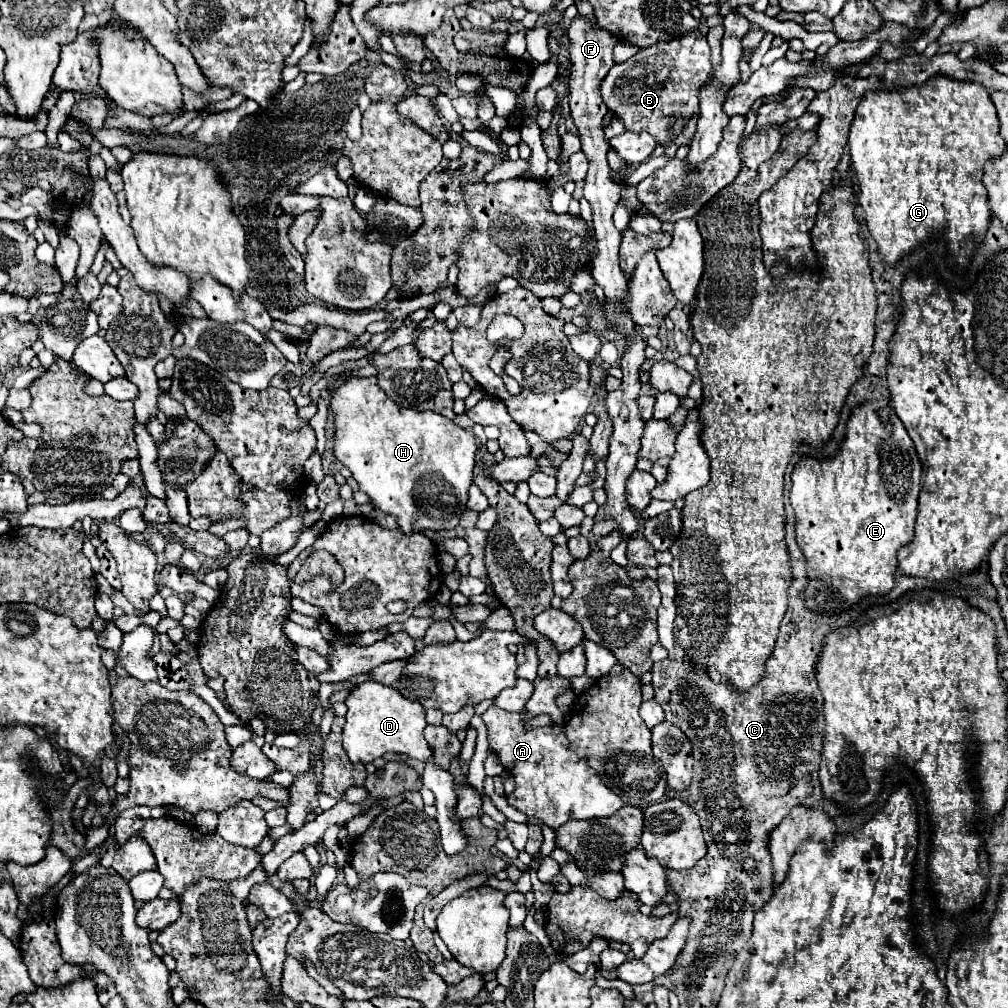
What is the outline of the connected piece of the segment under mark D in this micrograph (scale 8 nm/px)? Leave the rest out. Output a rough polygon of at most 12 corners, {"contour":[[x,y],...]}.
{"contour":[[376,681],[346,699],[352,763],[426,761],[424,707]]}

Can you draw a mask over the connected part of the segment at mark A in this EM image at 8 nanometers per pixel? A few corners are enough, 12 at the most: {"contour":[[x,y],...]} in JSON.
{"contour":[[490,707],[488,741],[514,773],[508,805],[558,829],[624,803],[562,727],[524,731]]}

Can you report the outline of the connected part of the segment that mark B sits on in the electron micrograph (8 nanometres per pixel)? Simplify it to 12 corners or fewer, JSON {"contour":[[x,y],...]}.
{"contour":[[700,31],[640,49],[602,81],[628,131],[668,143],[698,113],[710,67]]}

